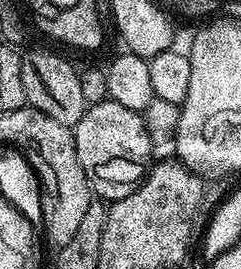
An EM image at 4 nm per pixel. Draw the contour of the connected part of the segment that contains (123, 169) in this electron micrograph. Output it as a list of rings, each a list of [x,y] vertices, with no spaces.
[[[107,99],[89,106],[85,115],[72,126],[72,132],[76,159],[80,159],[80,167],[84,167],[91,182],[134,187],[145,178],[152,154],[148,131],[139,110],[120,107],[120,103]]]

